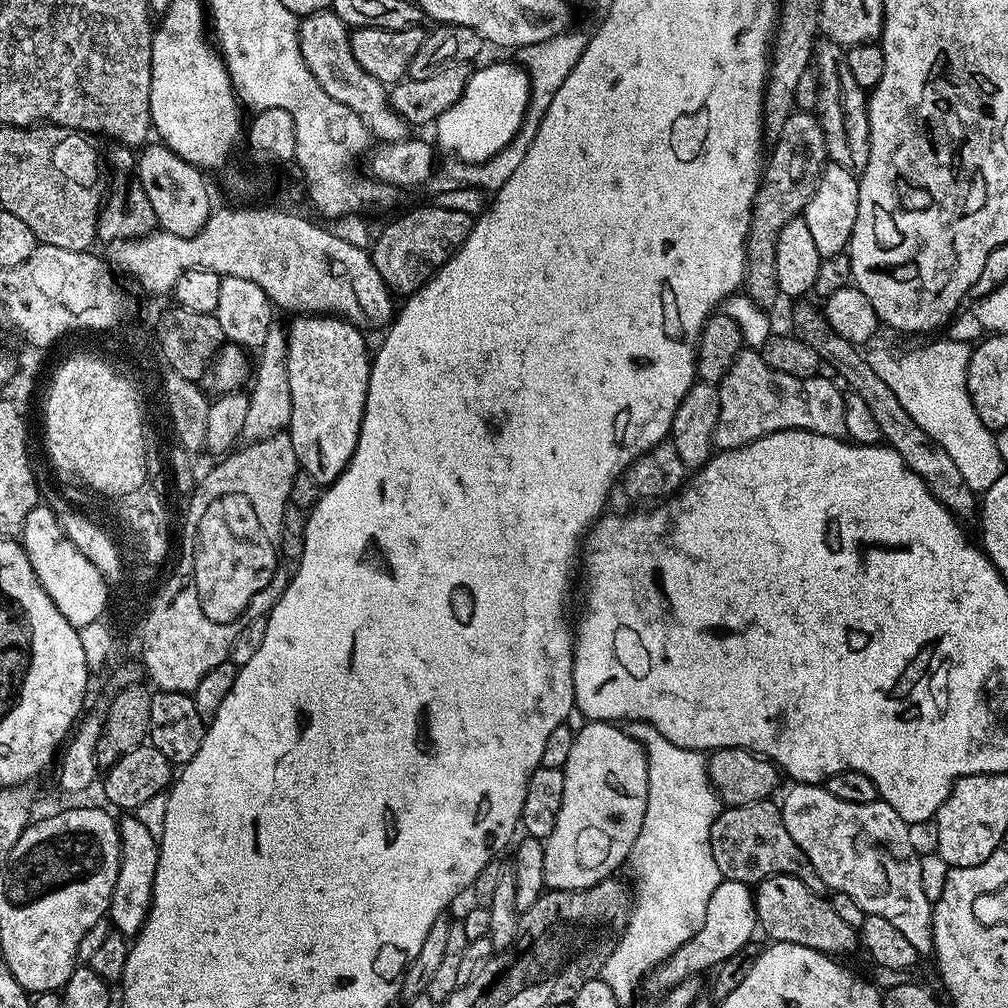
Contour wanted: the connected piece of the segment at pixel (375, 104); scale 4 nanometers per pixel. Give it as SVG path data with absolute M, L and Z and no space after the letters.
M331 10L326 12L315 12L309 16L303 17L299 21L300 29L300 53L318 86L334 98L334 102L342 102L364 123L365 129L372 132L380 142L391 142L394 140L405 139L409 135L410 125L407 120L403 120L395 110L390 106L388 101L389 89L378 78L366 74L362 66L354 58L350 50L349 25L338 18L338 14Z

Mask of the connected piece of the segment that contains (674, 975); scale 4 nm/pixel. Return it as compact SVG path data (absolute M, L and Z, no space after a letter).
M721 879L714 894L710 894L710 902L706 902L706 918L694 934L694 938L687 940L675 954L655 968L657 986L660 990L667 990L678 982L700 974L696 972L704 972L707 968L715 969L723 960L730 958L730 954L738 954L742 946L753 943L755 936L752 935L757 935L757 932L753 889L737 880Z

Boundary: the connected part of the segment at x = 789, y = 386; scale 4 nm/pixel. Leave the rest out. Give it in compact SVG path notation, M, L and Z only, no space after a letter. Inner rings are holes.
M741 350L733 360L726 374L720 379L720 413L716 427L715 447L720 450L741 448L752 440L766 434L781 432L787 428L802 428L809 432L832 434L844 427L845 393L840 393L823 374L814 376L791 376L776 372L768 365L767 359L756 352Z

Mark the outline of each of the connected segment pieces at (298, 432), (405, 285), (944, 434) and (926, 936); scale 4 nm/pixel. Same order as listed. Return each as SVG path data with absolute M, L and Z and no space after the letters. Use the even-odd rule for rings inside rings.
M300 314L286 328L288 381L292 413L286 434L292 439L296 463L321 486L333 484L348 469L360 440L360 427L366 406L368 379L372 373L370 348L359 327L335 314Z
M438 202L425 208L412 208L397 220L390 221L380 233L375 233L370 244L374 270L382 274L382 282L386 282L389 292L407 298L431 280L432 275L462 247L473 223L473 217L462 210L443 208Z
M936 340L921 348L912 348L899 356L880 348L873 356L867 357L868 365L894 390L894 398L902 404L902 410L918 424L958 466L966 486L977 494L983 494L998 482L1006 470L1002 454L998 454L993 429L986 427L972 405L968 393L968 367L973 345L964 340Z
M796 782L791 786L784 800L779 801L782 822L786 830L790 830L790 838L794 838L802 854L806 854L810 866L814 866L818 878L822 878L825 889L850 894L867 915L891 922L918 954L931 953L933 901L928 900L922 890L920 856L912 849L910 826L898 818L898 810L879 798L874 802L842 802L842 798L834 798L834 794L820 784Z

